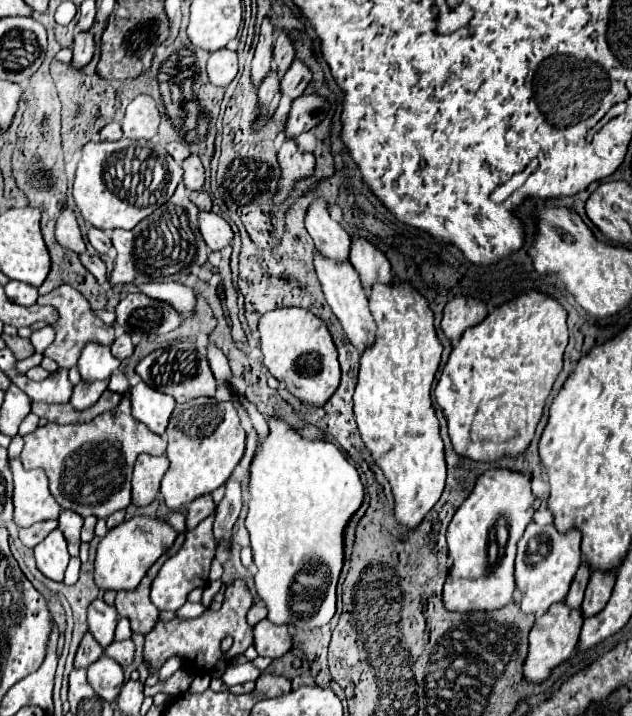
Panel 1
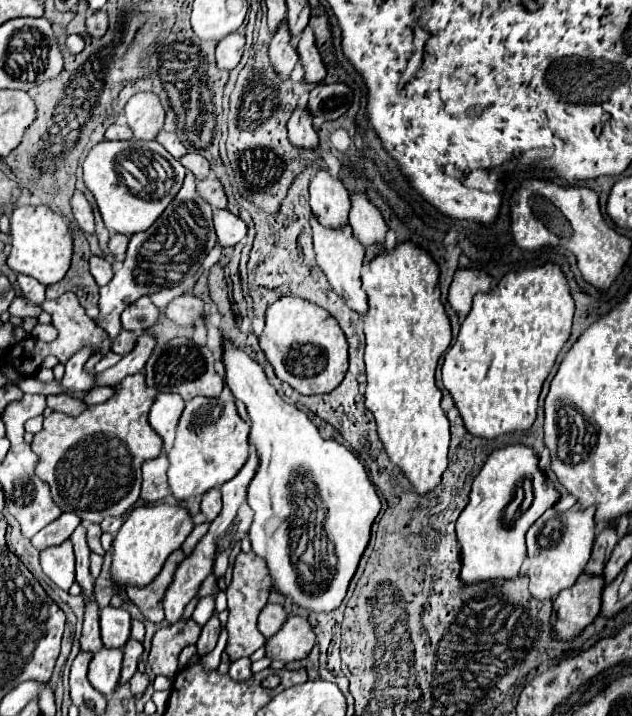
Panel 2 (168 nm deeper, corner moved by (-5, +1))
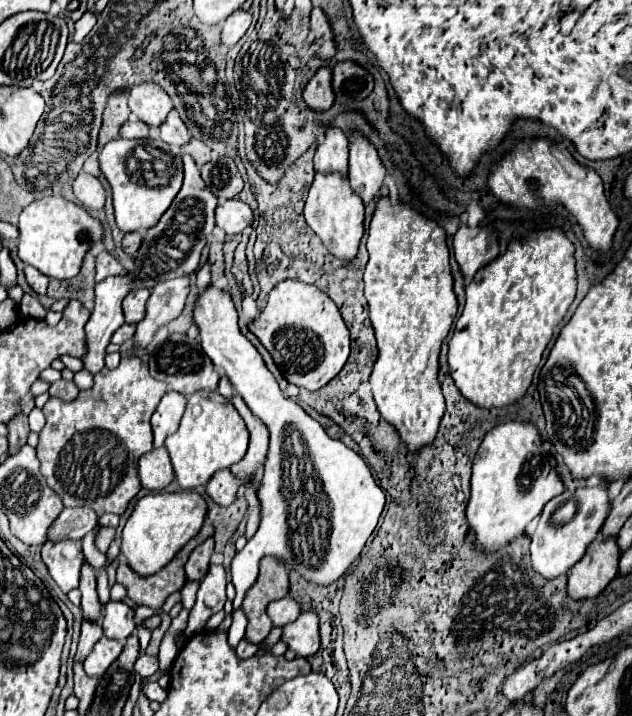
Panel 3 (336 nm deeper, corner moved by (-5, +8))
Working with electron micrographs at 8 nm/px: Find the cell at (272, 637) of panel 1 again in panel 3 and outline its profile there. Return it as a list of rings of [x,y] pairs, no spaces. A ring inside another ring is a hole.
[[[303,611],[297,621],[283,627],[281,637],[299,657],[311,657],[319,651],[319,617],[313,611]]]

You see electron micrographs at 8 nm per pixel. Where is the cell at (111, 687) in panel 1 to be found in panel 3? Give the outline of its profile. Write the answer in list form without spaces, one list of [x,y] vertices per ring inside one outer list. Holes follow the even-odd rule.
[[[101,637],[93,651],[89,653],[89,657],[85,659],[85,671],[87,675],[91,677],[101,677],[103,671],[107,671],[107,667],[119,657],[119,653],[123,651],[123,645],[115,639],[107,639],[107,637]]]

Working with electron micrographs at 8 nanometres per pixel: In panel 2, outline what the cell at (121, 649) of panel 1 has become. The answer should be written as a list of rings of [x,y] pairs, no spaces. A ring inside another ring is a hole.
[[[129,638],[127,644],[123,646],[123,654],[125,654],[125,658],[123,658],[123,670],[121,670],[121,684],[127,682],[135,674],[137,664],[139,664],[139,656],[143,654],[143,644]]]

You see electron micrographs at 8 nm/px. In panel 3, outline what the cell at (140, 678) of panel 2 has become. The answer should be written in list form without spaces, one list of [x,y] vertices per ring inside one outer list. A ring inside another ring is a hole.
[[[147,653],[139,655],[139,659],[137,659],[137,663],[135,663],[135,671],[137,671],[143,679],[151,677],[157,669],[159,669],[159,659],[157,659],[157,655],[147,655]]]

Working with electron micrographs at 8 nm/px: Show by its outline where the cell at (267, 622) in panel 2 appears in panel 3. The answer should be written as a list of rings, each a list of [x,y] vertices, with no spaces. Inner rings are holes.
[[[287,595],[285,599],[279,599],[279,601],[271,603],[267,613],[271,613],[271,619],[273,619],[275,627],[283,627],[283,625],[295,621],[301,615],[301,603],[297,603],[293,597]]]

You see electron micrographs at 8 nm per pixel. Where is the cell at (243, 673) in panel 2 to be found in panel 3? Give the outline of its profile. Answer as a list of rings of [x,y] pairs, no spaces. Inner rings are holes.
[[[243,637],[243,639],[239,641],[239,645],[237,645],[237,657],[239,657],[239,659],[247,659],[247,657],[255,655],[259,649],[261,649],[259,643],[245,643],[245,637]]]

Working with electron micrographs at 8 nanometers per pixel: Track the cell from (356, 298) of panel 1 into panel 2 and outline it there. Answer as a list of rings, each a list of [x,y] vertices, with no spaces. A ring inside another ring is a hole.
[[[311,218],[311,226],[313,226],[313,244],[315,244],[315,254],[317,254],[317,266],[327,276],[331,288],[347,302],[347,306],[353,312],[357,312],[359,316],[365,316],[369,302],[367,302],[367,294],[361,286],[361,266],[363,266],[363,256],[365,256],[363,246],[359,246],[359,242],[355,242],[349,226],[345,226],[343,230],[327,230],[325,226],[319,226],[315,222],[315,218]]]

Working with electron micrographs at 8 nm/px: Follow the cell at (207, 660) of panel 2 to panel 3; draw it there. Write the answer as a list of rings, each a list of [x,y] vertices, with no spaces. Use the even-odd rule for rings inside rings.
[[[209,285],[195,301],[193,319],[199,327],[203,351],[215,367],[223,369],[233,389],[245,399],[247,407],[263,419],[271,433],[265,475],[259,489],[263,519],[255,537],[249,539],[230,565],[236,589],[233,611],[241,607],[247,590],[256,580],[256,564],[267,555],[295,563],[295,569],[317,585],[333,583],[347,573],[377,527],[385,505],[383,489],[375,483],[367,463],[355,451],[327,437],[315,419],[281,393],[257,349],[239,331],[237,309],[229,293]]]

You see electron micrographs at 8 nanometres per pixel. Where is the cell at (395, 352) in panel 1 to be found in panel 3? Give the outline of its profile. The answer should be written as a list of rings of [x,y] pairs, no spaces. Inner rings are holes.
[[[381,197],[377,201],[367,239],[369,263],[363,277],[365,297],[369,301],[369,317],[379,347],[379,359],[373,367],[371,387],[379,413],[391,425],[395,425],[401,439],[407,443],[407,447],[411,447],[411,451],[429,445],[435,439],[439,421],[445,413],[445,399],[437,381],[439,349],[457,315],[457,295],[453,291],[453,273],[445,239],[445,229],[439,227],[433,219],[425,217],[415,207],[407,203],[393,205],[389,197]]]

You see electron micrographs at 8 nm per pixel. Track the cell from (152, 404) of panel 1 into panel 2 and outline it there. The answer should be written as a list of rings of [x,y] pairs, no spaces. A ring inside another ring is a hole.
[[[159,392],[155,396],[155,402],[149,412],[149,424],[163,438],[165,450],[171,450],[171,446],[173,446],[175,428],[177,428],[179,416],[183,412],[183,406],[185,406],[185,402],[183,402],[183,398],[179,398],[179,394]]]

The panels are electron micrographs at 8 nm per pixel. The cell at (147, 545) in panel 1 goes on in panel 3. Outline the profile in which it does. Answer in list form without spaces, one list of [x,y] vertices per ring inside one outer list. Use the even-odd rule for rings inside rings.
[[[195,491],[177,493],[151,493],[137,501],[133,515],[123,529],[121,553],[125,555],[129,567],[139,575],[153,575],[163,565],[167,565],[185,545],[193,539],[205,519],[207,503]]]

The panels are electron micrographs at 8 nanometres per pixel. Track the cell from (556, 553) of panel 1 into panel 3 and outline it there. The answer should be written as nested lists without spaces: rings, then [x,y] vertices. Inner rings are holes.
[[[597,485],[597,487],[579,487],[573,493],[575,501],[579,503],[575,517],[565,523],[565,525],[555,525],[551,521],[551,515],[557,507],[553,507],[551,503],[547,503],[547,507],[543,509],[541,521],[531,537],[531,561],[535,571],[539,571],[545,579],[555,579],[559,575],[565,575],[583,555],[587,545],[597,537],[599,529],[603,527],[609,509],[611,509],[611,501],[609,501],[609,493],[607,493],[607,485]]]

